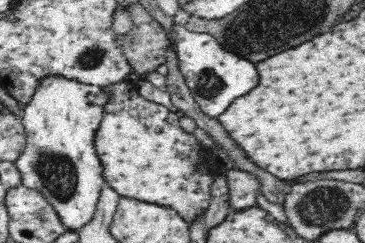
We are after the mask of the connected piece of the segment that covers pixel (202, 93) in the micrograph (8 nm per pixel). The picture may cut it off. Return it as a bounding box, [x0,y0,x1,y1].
[169,21,261,118]

